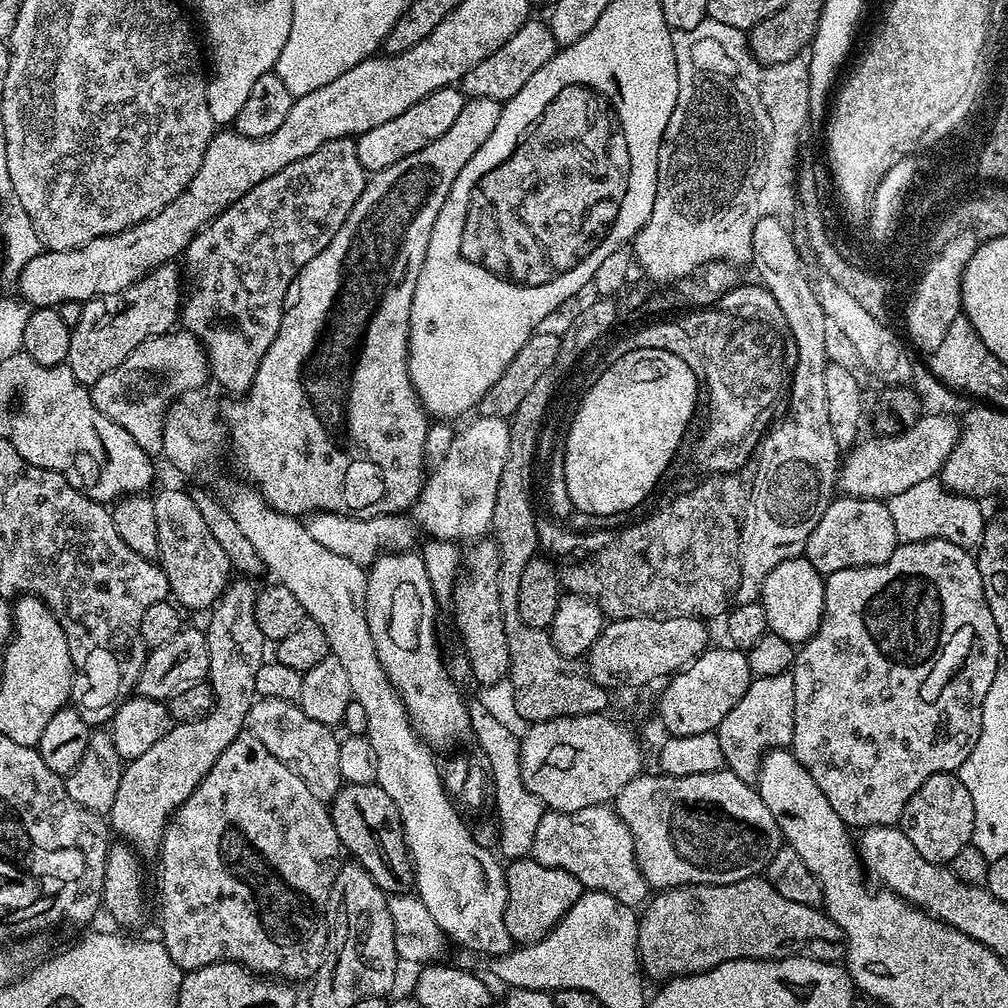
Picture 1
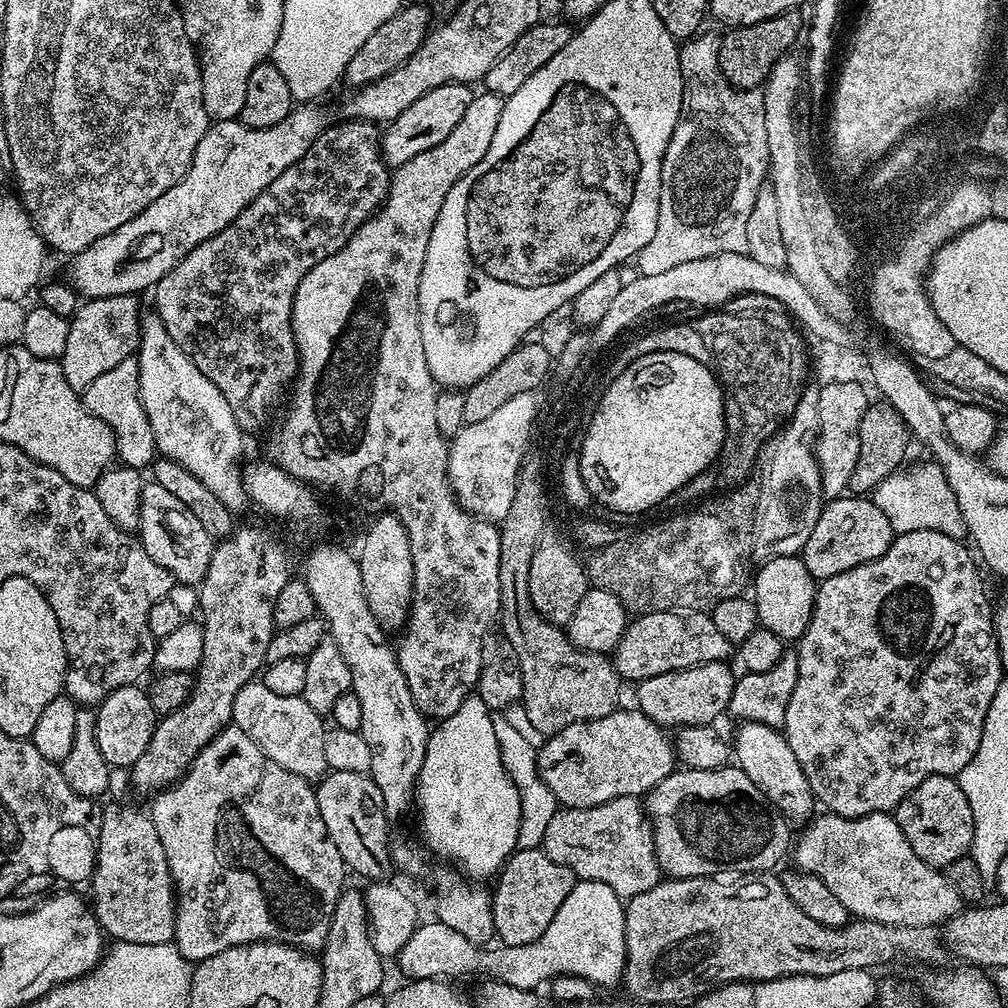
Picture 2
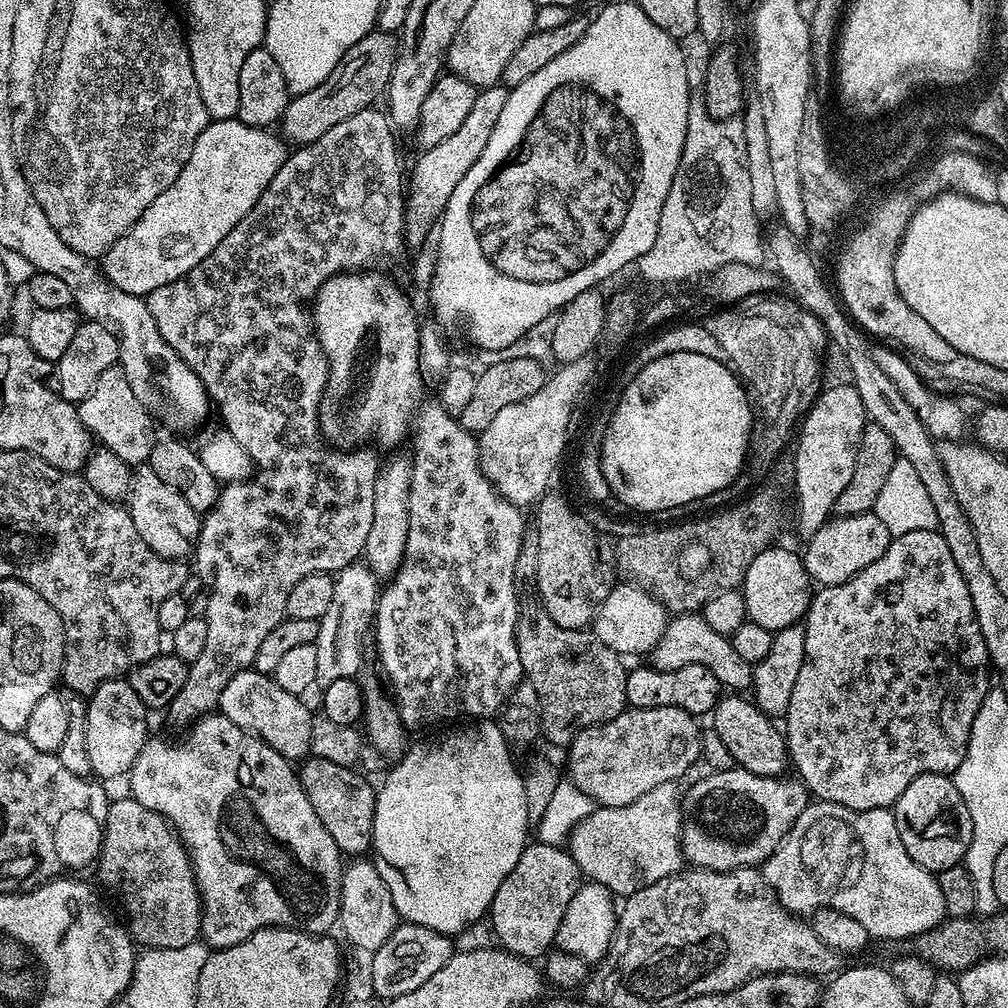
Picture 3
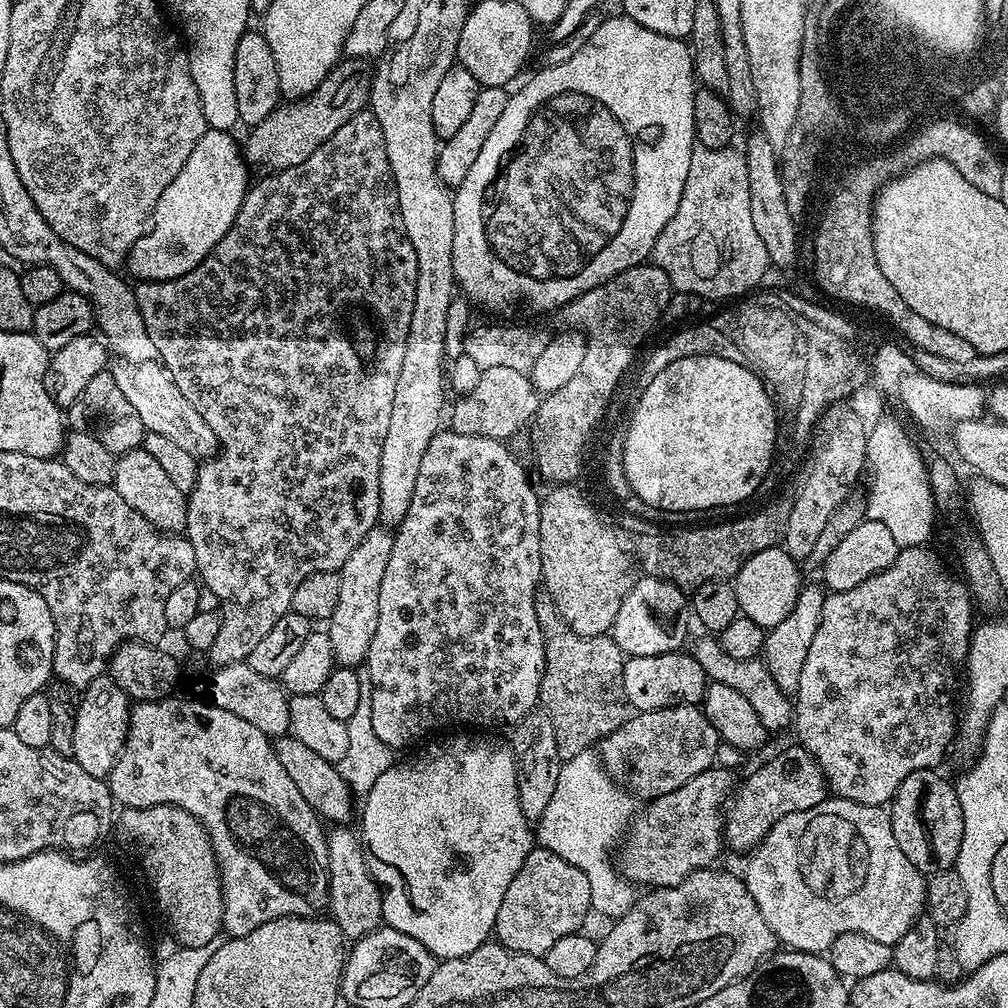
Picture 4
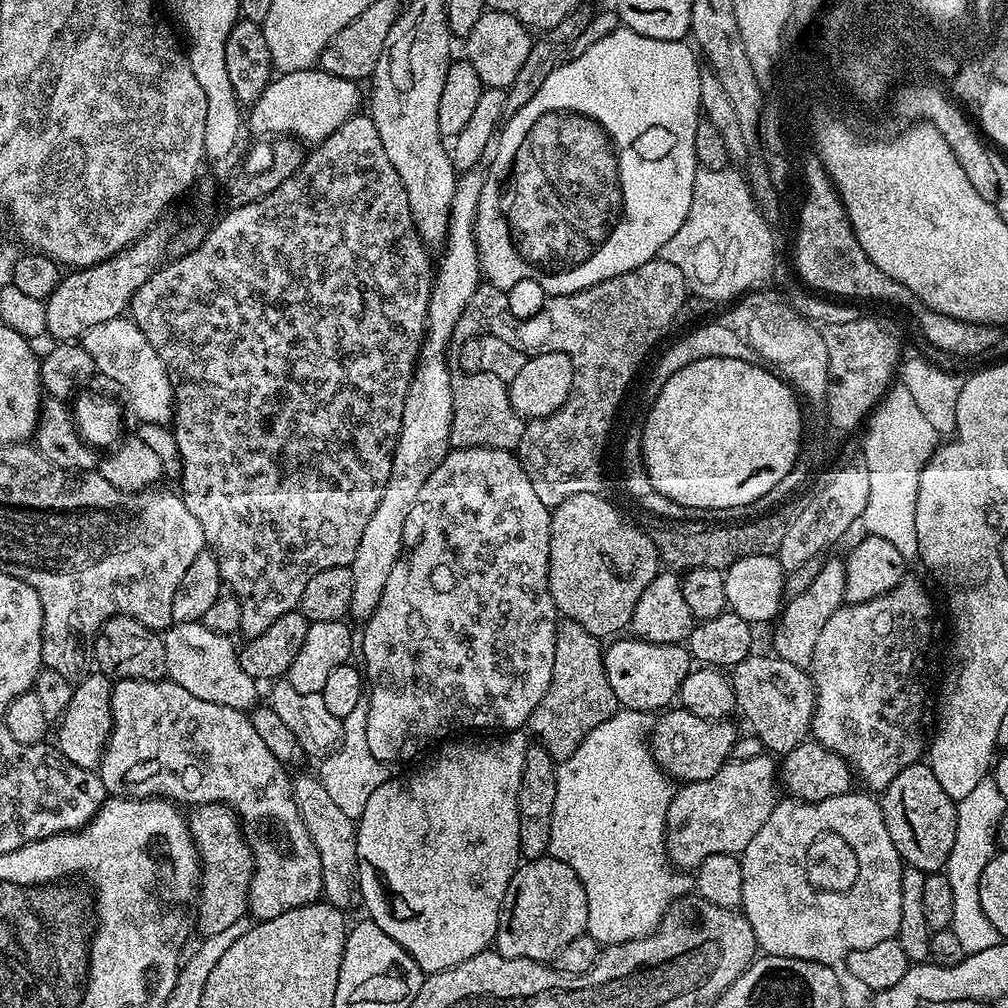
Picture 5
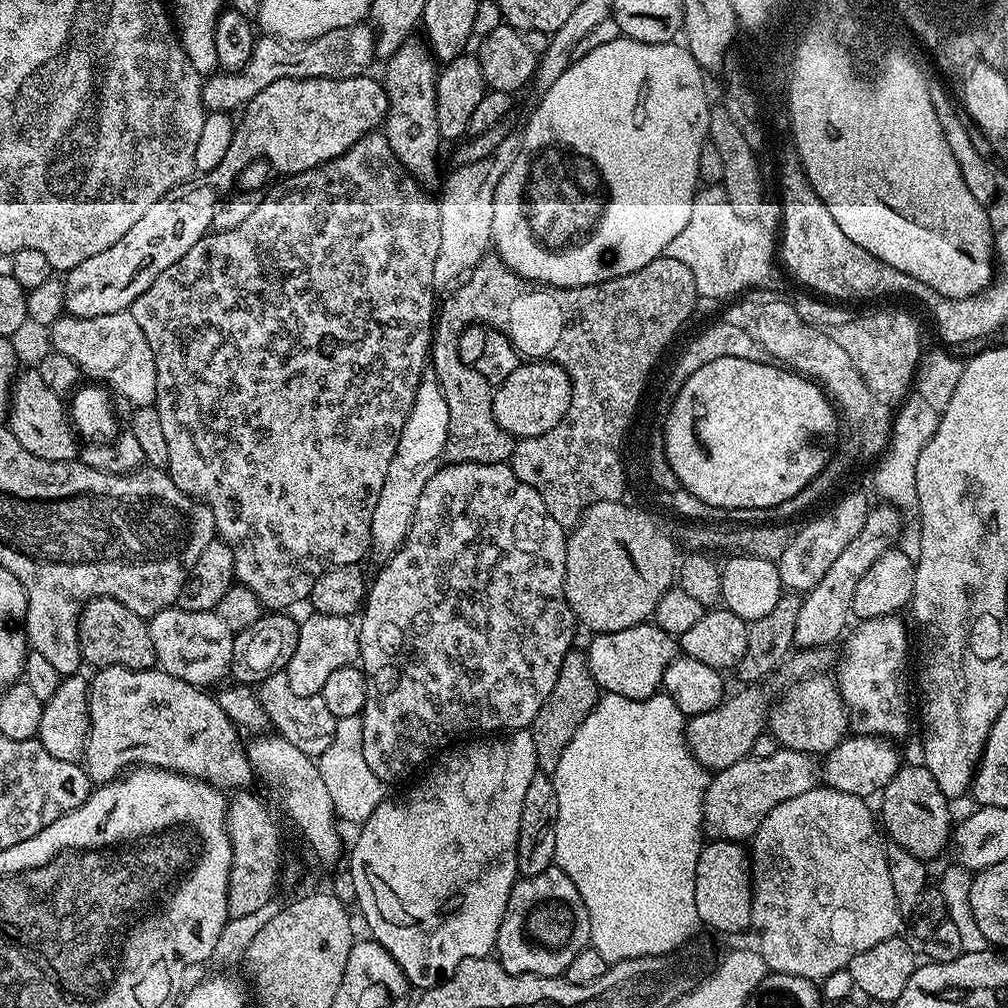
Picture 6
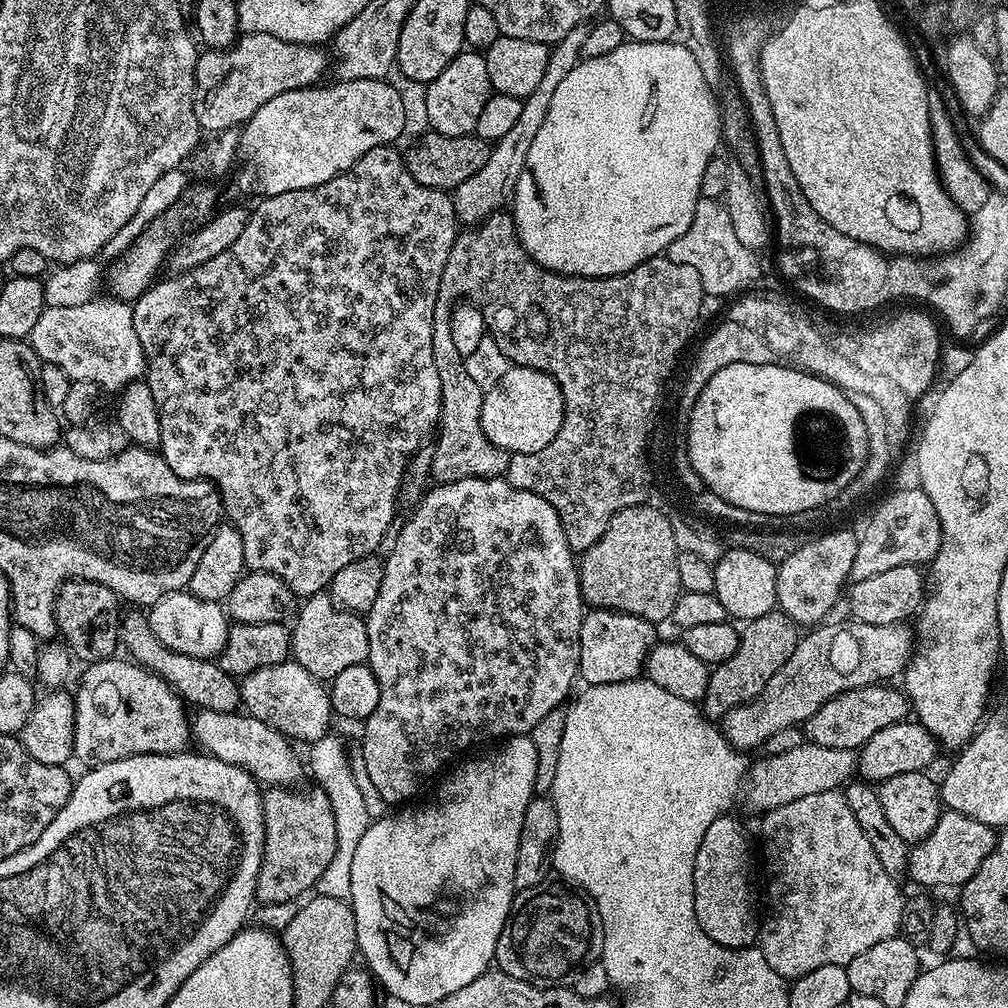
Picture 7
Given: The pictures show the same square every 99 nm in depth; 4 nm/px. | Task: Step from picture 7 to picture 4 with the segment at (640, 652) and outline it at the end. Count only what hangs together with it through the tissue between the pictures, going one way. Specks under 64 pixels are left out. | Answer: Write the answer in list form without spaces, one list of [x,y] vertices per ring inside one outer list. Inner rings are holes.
[[[687,651],[667,652],[653,656],[629,656],[624,661],[622,686],[624,698],[636,712],[653,712],[674,704],[699,705],[710,681],[702,666]]]

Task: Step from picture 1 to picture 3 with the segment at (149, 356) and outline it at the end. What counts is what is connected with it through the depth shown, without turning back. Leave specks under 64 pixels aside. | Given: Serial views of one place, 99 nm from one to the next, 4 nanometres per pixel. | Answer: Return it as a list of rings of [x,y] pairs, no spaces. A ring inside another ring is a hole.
[[[119,366],[105,370],[98,382],[90,386],[90,394],[76,405],[76,413],[89,434],[103,447],[114,450],[122,462],[133,466],[147,465],[150,450],[158,439],[152,416],[147,412],[145,401],[138,399],[128,381],[128,375]]]

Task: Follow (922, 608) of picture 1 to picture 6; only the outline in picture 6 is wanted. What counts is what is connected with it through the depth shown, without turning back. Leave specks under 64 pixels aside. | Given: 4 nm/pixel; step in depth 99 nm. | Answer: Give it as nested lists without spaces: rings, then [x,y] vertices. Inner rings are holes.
[[[897,614],[862,620],[855,625],[856,629],[853,627],[847,633],[848,660],[835,665],[834,679],[848,708],[851,727],[859,735],[883,736],[893,742],[900,742],[908,732],[908,715],[912,712],[912,704],[908,701],[908,628],[904,625],[904,618]]]

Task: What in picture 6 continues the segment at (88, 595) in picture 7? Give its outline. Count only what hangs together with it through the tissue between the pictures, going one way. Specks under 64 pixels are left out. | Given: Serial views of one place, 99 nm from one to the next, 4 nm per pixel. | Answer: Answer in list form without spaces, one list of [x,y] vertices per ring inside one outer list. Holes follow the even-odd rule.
[[[99,596],[89,600],[80,610],[78,622],[78,642],[85,665],[93,664],[99,670],[110,666],[122,666],[130,670],[146,670],[157,667],[154,642],[150,642],[148,620],[134,614],[122,602],[114,598]]]

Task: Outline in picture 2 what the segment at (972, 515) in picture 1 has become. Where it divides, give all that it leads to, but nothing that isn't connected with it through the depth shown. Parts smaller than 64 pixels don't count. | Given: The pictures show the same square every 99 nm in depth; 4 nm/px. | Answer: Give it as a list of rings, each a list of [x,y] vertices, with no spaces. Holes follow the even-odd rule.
[[[934,462],[927,463],[916,464],[913,468],[901,467],[871,491],[870,499],[886,514],[893,533],[929,528],[947,536],[963,537],[966,529],[962,510],[958,510],[958,498],[954,498],[954,490],[950,490],[944,471]]]

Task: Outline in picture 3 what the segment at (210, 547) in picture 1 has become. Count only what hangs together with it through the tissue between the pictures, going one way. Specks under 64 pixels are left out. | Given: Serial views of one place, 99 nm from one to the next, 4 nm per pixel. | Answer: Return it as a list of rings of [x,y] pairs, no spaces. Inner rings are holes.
[[[140,466],[133,471],[126,507],[130,518],[134,518],[138,534],[142,534],[142,542],[146,542],[150,550],[167,560],[184,560],[195,553],[201,517],[187,504],[186,498],[182,498],[174,486],[166,486],[152,468]]]

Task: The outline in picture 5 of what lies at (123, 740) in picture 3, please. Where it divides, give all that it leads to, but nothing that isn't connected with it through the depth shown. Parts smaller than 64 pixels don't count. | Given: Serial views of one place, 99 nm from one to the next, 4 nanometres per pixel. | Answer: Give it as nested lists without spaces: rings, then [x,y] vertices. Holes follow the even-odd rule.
[[[96,670],[85,675],[72,689],[70,706],[66,706],[66,714],[58,721],[57,728],[60,729],[54,744],[67,760],[74,762],[74,766],[99,769],[104,747],[112,733],[112,685],[109,677]]]

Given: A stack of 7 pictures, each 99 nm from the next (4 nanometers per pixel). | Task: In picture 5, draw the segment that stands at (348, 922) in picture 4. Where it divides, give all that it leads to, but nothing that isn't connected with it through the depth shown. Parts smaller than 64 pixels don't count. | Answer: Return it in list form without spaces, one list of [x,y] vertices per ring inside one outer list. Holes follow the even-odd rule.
[[[319,775],[296,776],[292,781],[292,793],[298,806],[298,814],[302,814],[306,830],[310,830],[310,838],[318,850],[318,858],[322,858],[323,899],[338,909],[348,910],[352,903],[357,903],[360,891],[356,824],[346,818],[346,814],[342,814],[342,810],[330,799],[330,793],[326,786],[322,786]]]

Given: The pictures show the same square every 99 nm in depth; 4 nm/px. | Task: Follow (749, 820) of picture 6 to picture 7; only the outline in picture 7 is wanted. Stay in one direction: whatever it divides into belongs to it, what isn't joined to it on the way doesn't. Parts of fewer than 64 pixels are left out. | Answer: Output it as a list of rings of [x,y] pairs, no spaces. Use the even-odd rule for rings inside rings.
[[[805,742],[794,750],[786,750],[786,754],[765,755],[751,765],[746,777],[746,796],[748,804],[757,808],[760,814],[772,812],[778,806],[786,806],[786,802],[794,802],[798,798],[806,798],[806,794],[822,794],[843,789],[858,772],[858,756],[850,748],[831,748]]]

